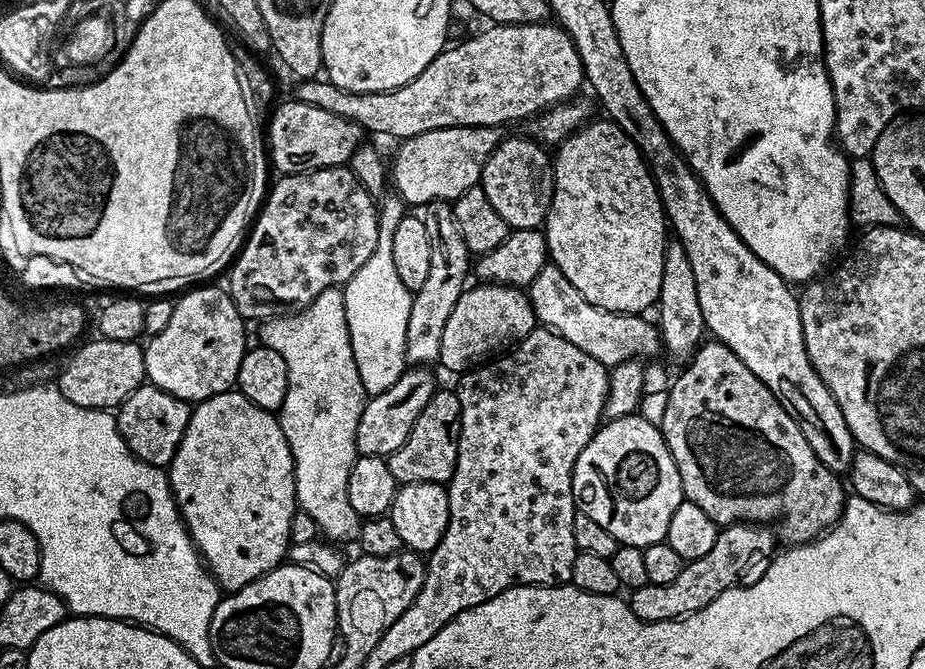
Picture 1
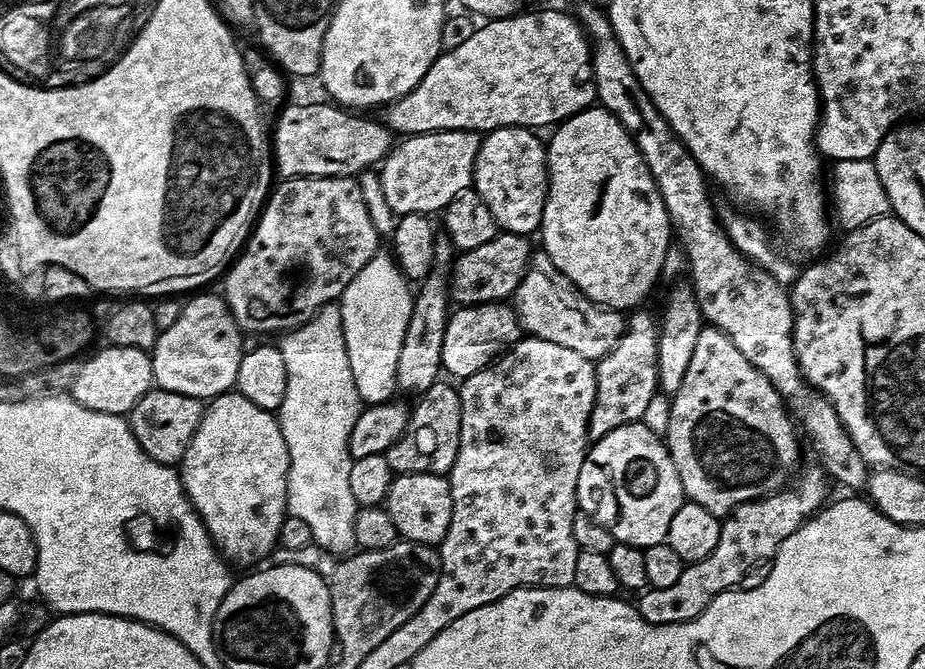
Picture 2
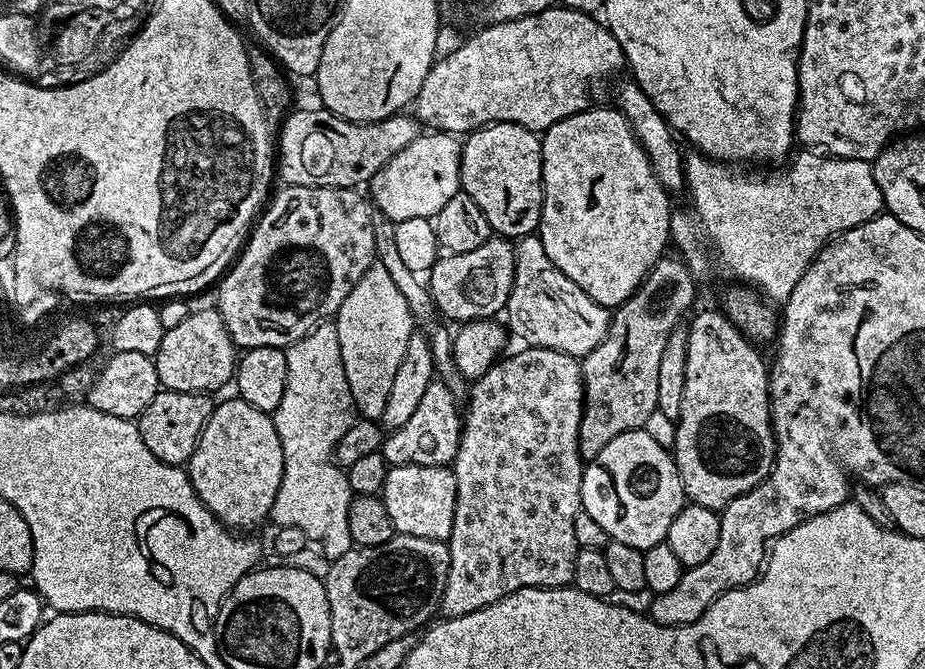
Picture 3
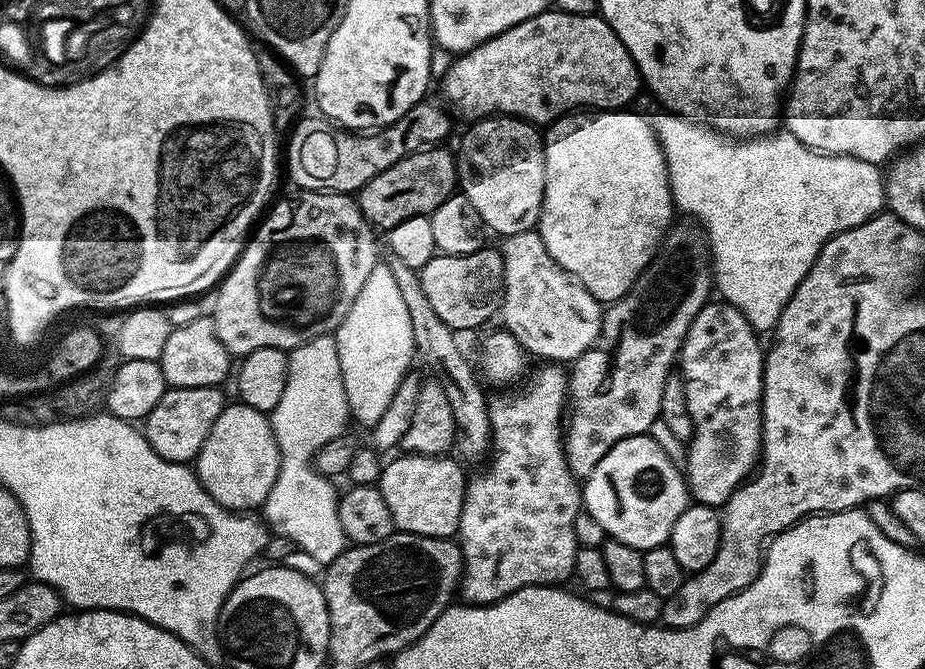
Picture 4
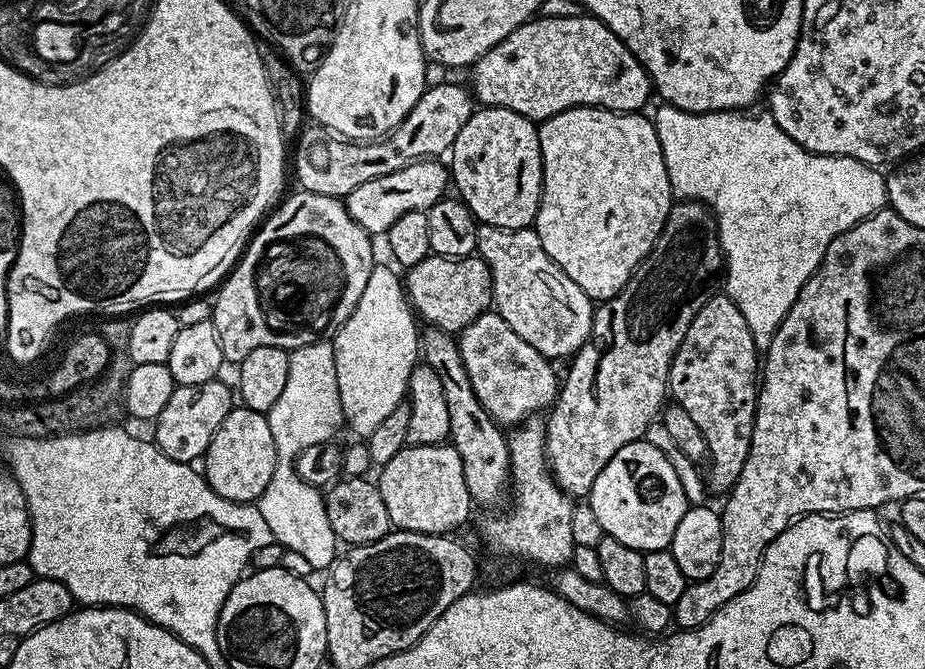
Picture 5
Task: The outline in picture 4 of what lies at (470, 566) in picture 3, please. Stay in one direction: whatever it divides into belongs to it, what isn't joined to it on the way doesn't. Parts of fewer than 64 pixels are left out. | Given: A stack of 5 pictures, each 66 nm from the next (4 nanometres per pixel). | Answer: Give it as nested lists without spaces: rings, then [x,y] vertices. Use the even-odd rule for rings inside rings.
[[[544,362],[539,365],[541,368],[527,377],[528,385],[521,392],[513,396],[500,396],[489,399],[488,418],[490,430],[492,431],[492,446],[490,459],[487,461],[488,469],[480,472],[476,477],[469,479],[464,486],[464,501],[462,502],[462,518],[460,519],[460,531],[458,543],[460,553],[464,559],[464,573],[460,576],[458,592],[469,605],[493,604],[502,598],[506,598],[511,592],[517,592],[520,588],[534,588],[537,586],[556,586],[564,579],[572,576],[572,567],[576,557],[577,543],[574,534],[574,518],[582,510],[582,488],[577,477],[573,476],[567,458],[564,457],[564,434],[562,431],[562,417],[566,412],[566,401],[568,398],[568,372],[559,363]]]

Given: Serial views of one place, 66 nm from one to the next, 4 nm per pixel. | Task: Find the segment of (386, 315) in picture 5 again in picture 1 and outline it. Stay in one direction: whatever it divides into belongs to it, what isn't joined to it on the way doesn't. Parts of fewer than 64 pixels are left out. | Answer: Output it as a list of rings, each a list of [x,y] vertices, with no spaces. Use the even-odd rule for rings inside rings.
[[[395,194],[379,205],[378,246],[374,246],[374,254],[362,262],[362,270],[342,288],[350,346],[354,350],[354,362],[358,362],[358,378],[362,378],[362,386],[369,397],[390,390],[406,371],[406,322],[410,319],[412,293],[402,286],[402,278],[398,278],[398,269],[394,266],[394,229],[405,215],[406,205]]]

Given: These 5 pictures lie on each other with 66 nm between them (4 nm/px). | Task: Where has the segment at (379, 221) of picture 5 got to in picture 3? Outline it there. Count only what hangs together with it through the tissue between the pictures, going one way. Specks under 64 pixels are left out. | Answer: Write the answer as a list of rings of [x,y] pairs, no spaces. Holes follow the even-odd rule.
[[[428,130],[414,138],[406,150],[398,150],[398,154],[394,154],[394,158],[390,158],[384,169],[374,174],[370,181],[370,200],[375,211],[393,224],[406,222],[406,218],[435,218],[446,202],[461,191],[461,147],[461,141],[451,132]]]

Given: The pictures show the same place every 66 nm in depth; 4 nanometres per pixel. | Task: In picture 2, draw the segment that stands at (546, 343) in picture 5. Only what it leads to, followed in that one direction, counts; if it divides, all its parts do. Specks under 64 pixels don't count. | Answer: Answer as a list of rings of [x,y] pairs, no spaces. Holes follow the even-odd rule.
[[[543,250],[533,255],[522,282],[516,288],[514,309],[520,327],[527,335],[578,350],[578,354],[593,362],[603,358],[620,341],[626,327],[625,317],[619,311],[596,304],[576,291],[570,278],[553,266],[552,259]]]

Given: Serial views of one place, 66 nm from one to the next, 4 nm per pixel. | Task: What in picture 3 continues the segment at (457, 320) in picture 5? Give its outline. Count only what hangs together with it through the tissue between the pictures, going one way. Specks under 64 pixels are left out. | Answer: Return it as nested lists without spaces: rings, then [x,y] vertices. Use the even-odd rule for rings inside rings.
[[[492,234],[474,250],[441,255],[426,276],[428,292],[437,313],[445,321],[458,320],[457,322],[486,320],[495,317],[495,312],[503,313],[508,307],[510,290],[514,286],[515,265],[516,250],[513,241],[499,234]]]

